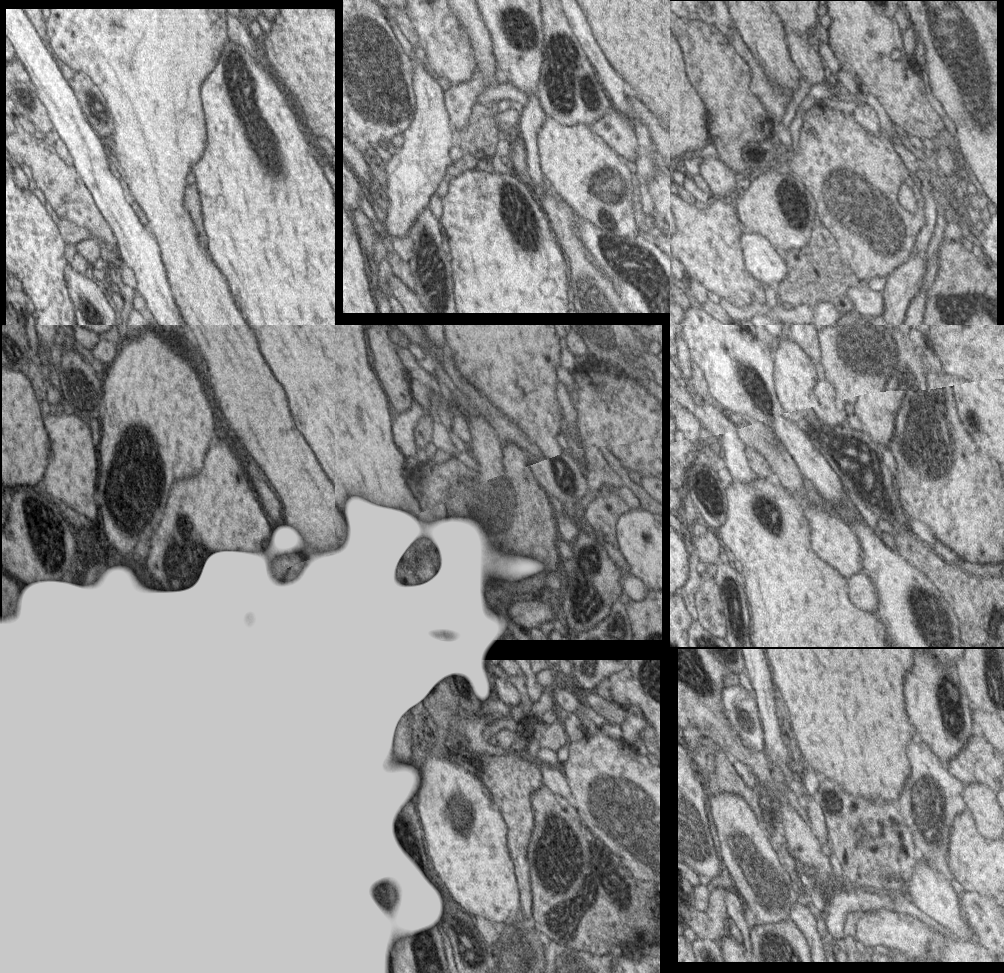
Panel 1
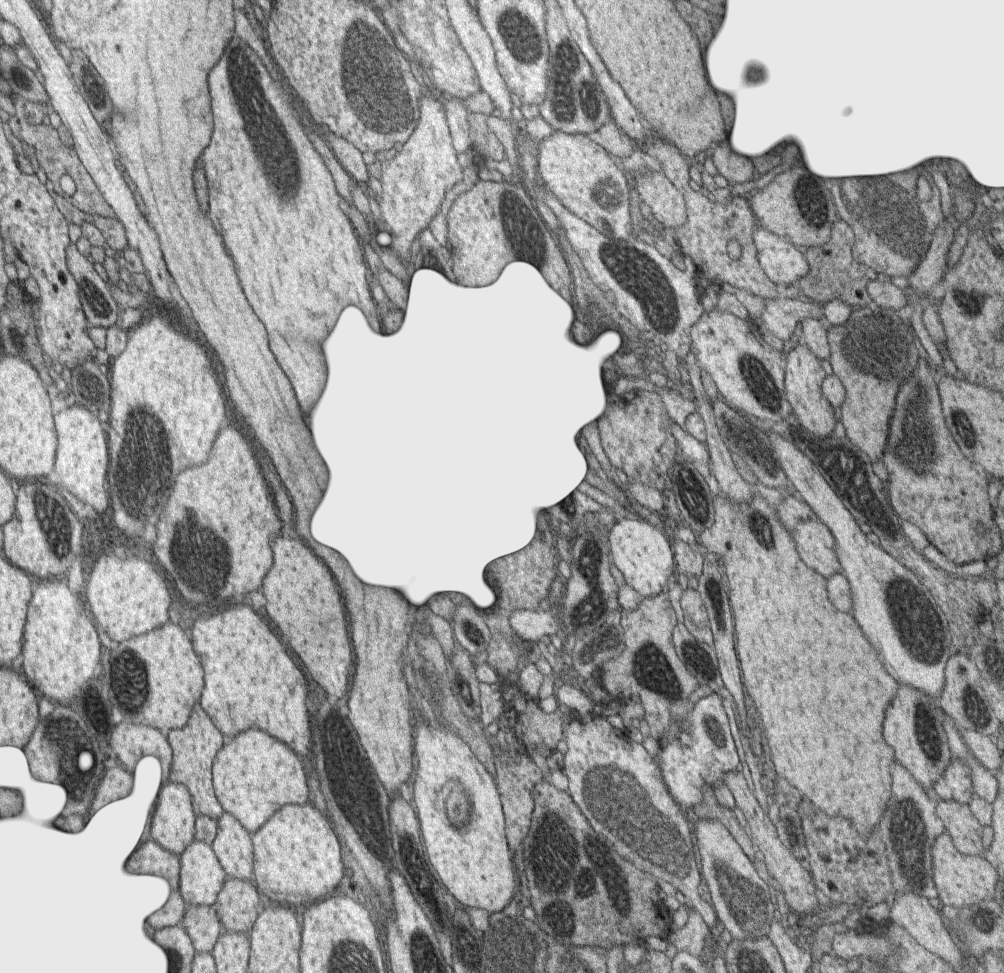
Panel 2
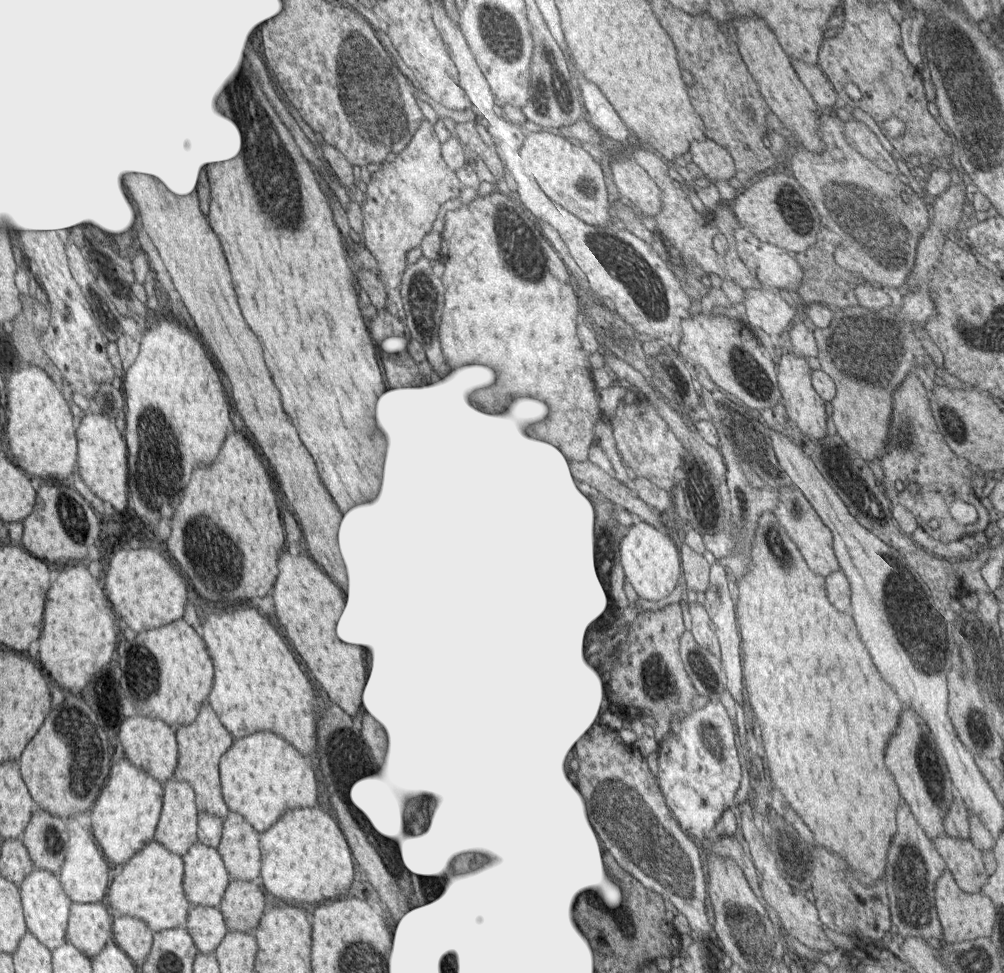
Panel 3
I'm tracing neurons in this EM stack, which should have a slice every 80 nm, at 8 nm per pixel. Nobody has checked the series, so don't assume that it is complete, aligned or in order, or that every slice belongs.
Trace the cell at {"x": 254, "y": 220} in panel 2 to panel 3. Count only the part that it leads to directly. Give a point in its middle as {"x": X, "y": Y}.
{"x": 290, "y": 273}

